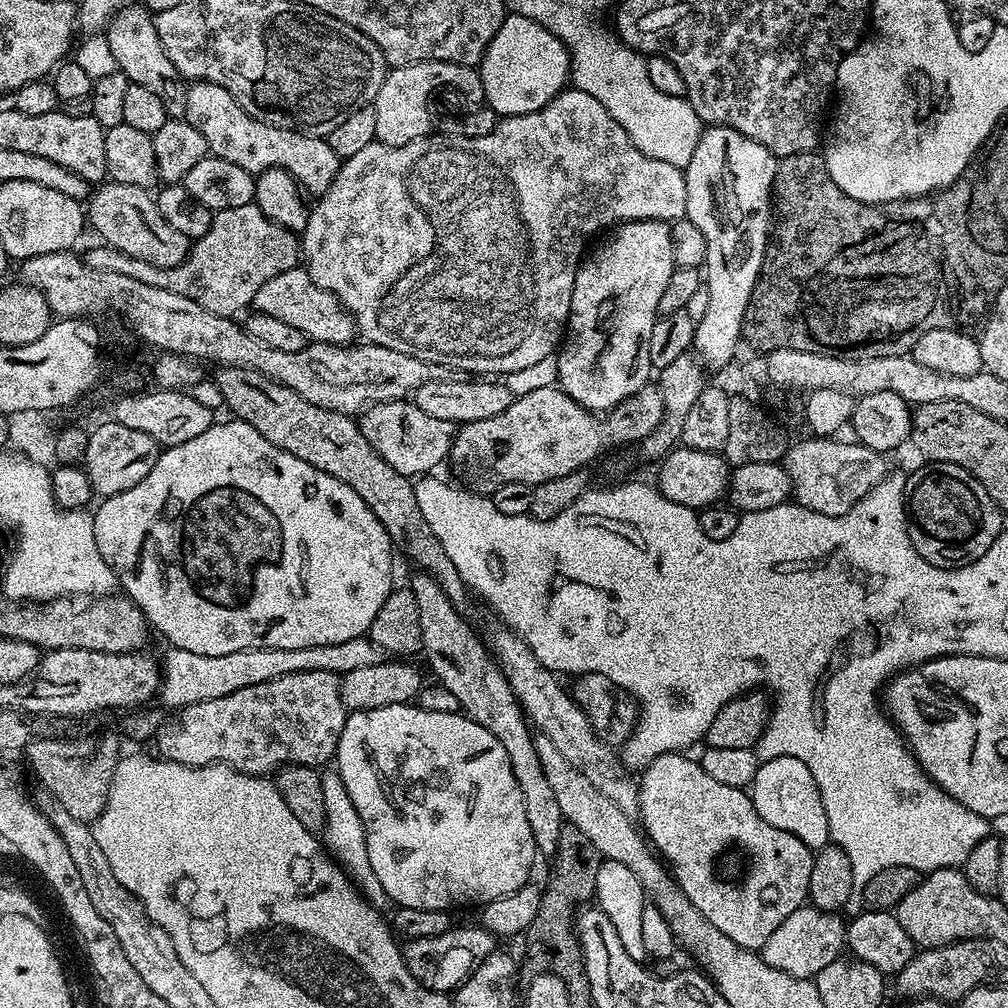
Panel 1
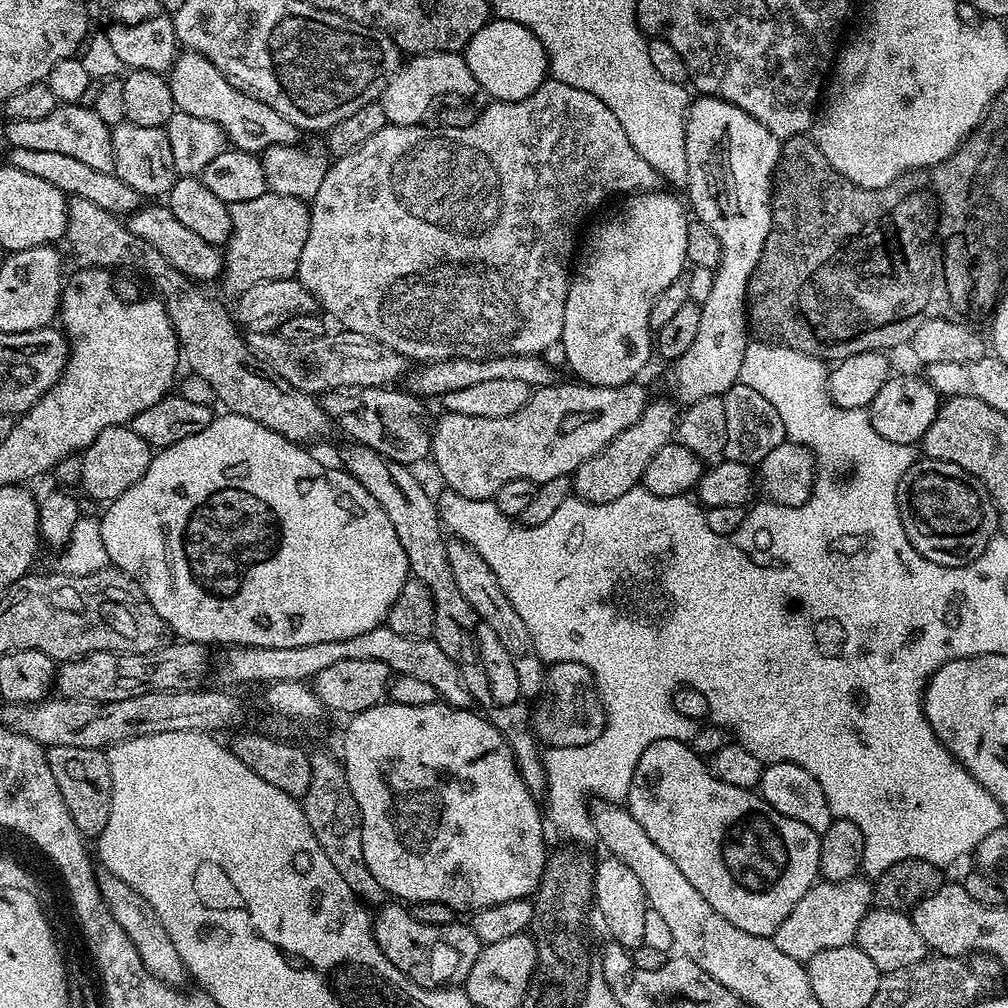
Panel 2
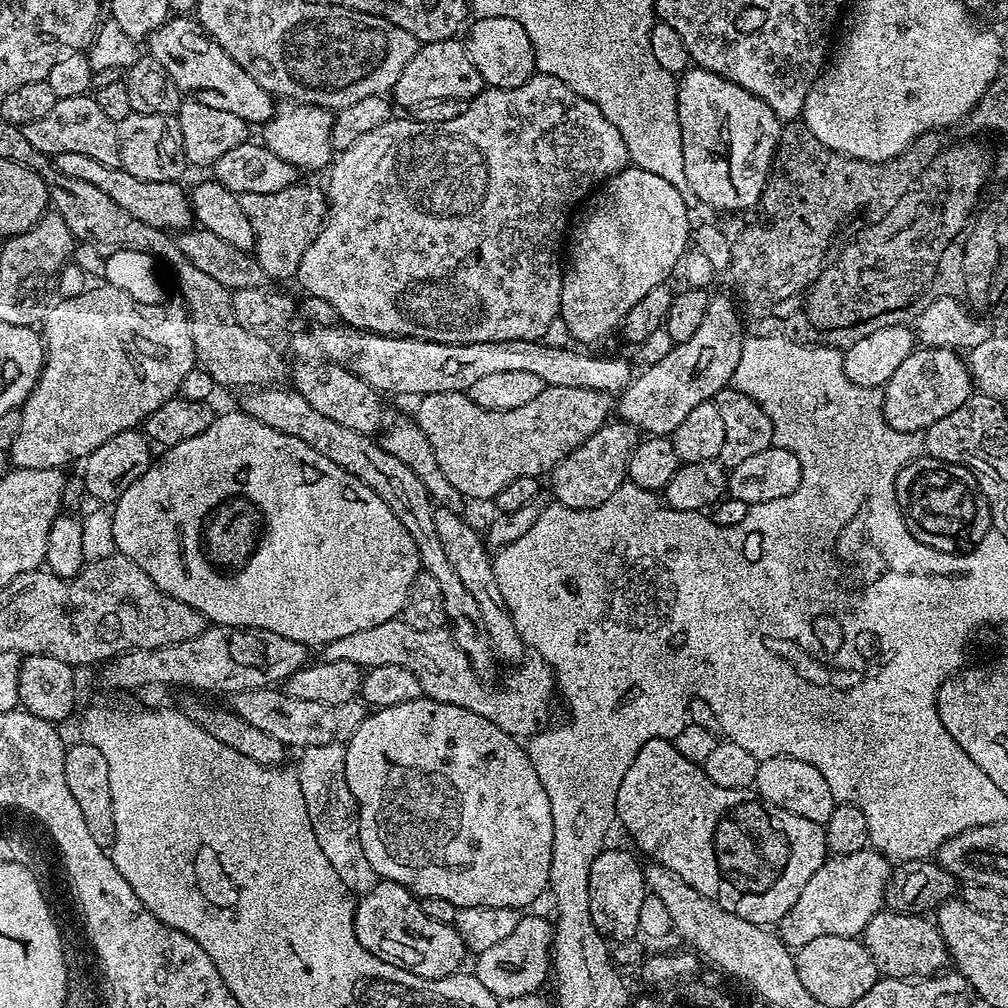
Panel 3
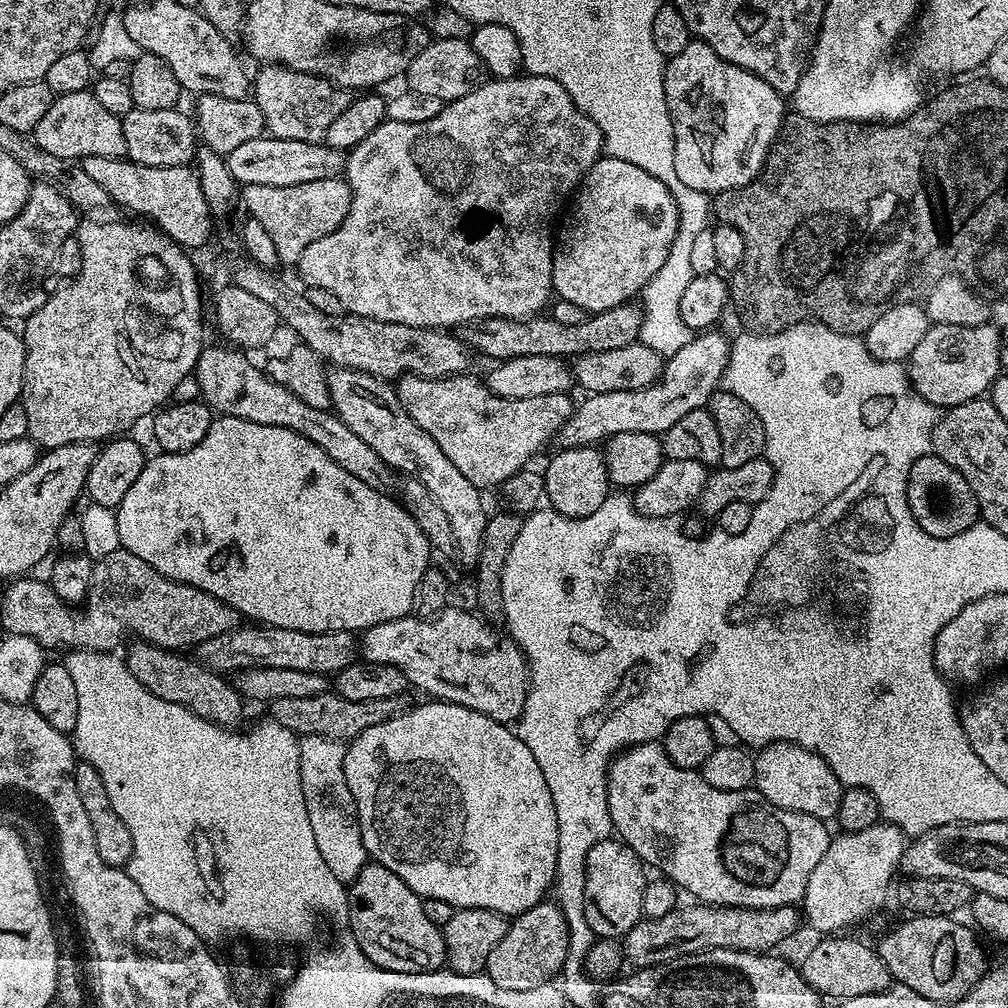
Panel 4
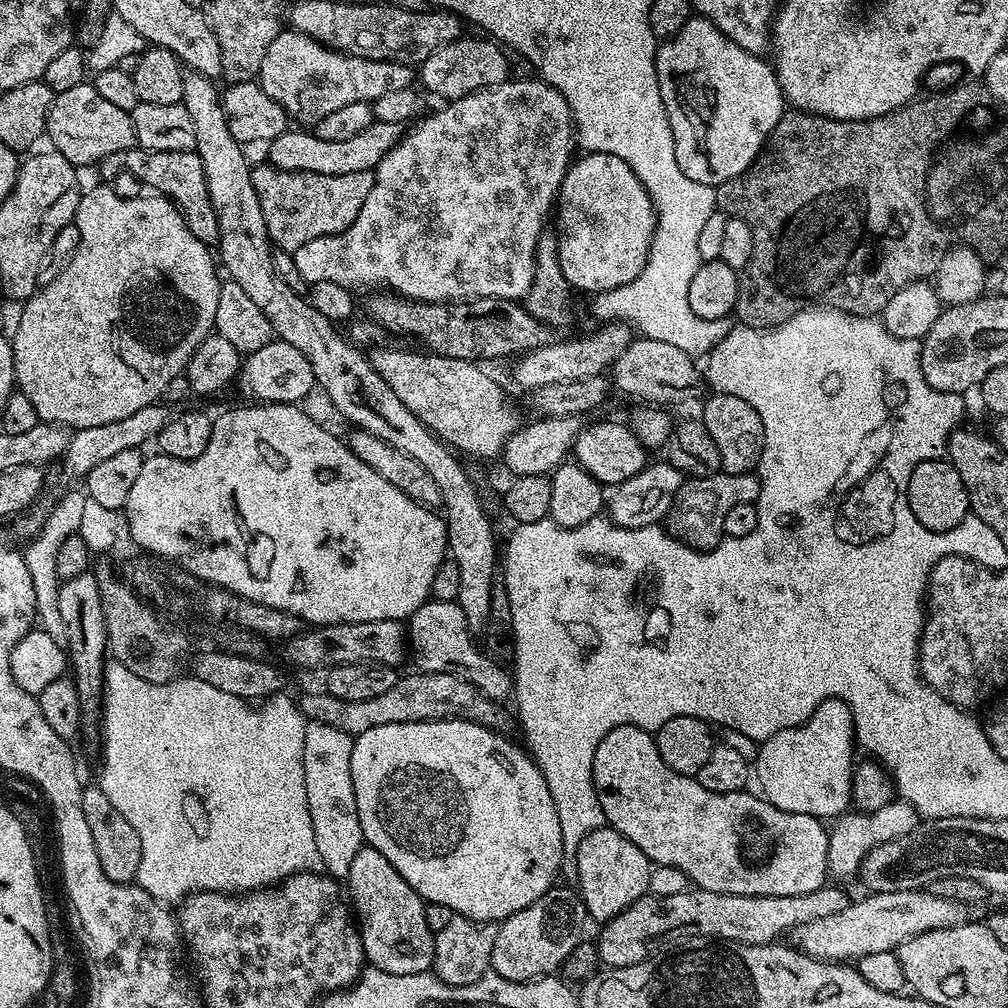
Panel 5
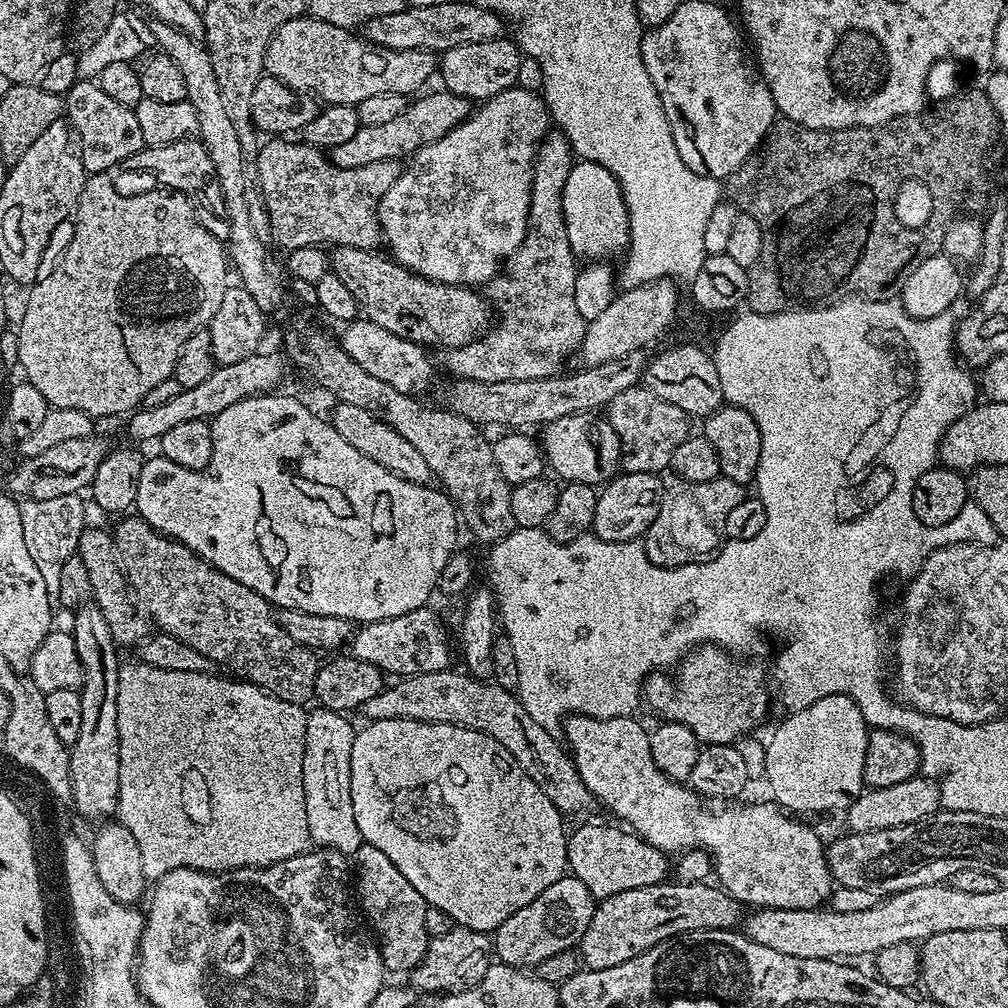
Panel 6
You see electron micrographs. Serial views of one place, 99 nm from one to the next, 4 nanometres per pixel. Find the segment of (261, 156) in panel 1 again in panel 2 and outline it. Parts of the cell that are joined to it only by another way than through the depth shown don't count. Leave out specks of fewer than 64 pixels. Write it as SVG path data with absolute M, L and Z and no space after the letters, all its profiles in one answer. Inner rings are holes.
M187 50L181 51L172 61L168 85L174 94L174 102L179 111L194 114L194 118L206 118L209 122L218 122L218 126L222 126L222 130L228 136L228 143L231 147L241 148L243 152L262 154L268 148L279 144L297 143L298 130L293 124L286 122L286 118L282 118L278 110L270 110L266 102L246 94L241 88L235 88L232 81L222 74L222 70L218 70L218 66L214 66L214 62L210 62L202 54Z

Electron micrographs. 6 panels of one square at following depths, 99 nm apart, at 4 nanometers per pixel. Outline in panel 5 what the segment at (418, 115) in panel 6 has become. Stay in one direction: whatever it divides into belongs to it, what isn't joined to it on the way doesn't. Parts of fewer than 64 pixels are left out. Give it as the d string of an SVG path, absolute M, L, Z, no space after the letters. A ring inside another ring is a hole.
M376 120L366 130L359 132L356 137L343 142L326 142L326 138L318 138L312 130L289 130L274 138L267 145L267 163L278 170L291 172L309 172L319 176L341 176L342 174L358 174L372 172L382 158L399 142L402 135L401 125L387 124Z

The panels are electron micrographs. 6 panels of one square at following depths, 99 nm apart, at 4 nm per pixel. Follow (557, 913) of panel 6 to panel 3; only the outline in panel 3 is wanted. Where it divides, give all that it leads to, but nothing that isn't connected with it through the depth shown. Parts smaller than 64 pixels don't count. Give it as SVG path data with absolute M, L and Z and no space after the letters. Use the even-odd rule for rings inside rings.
M521 915L518 926L503 942L475 957L474 974L490 994L499 1000L522 998L541 991L544 979L549 979L550 969L554 964L554 924L551 919L543 920L540 916Z

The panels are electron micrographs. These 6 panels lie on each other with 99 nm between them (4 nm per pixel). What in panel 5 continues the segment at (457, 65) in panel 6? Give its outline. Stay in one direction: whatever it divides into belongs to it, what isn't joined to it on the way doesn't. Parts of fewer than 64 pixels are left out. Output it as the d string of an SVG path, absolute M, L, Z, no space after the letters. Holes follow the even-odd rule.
M461 38L434 50L434 54L426 57L419 65L420 72L418 68L419 83L420 80L424 83L423 91L428 94L433 92L441 96L441 101L447 102L483 88L493 88L509 79L509 53L491 38L480 39L484 40Z

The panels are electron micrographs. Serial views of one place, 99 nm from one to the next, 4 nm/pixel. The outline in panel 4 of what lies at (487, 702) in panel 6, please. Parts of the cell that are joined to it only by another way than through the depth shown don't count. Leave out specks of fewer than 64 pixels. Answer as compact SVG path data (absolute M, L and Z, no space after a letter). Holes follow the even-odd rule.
M329 690L322 694L314 694L314 698L278 698L271 701L271 719L286 726L297 736L321 736L351 742L362 730L370 730L370 726L378 726L390 718L399 716L405 711L404 696L390 698L374 698L374 702L350 702L350 698L337 696Z

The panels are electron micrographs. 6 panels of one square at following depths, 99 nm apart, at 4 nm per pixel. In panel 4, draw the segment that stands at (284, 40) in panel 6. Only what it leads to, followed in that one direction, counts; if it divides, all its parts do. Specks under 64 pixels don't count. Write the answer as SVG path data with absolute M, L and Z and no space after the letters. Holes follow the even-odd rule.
M264 64L261 69L254 76L254 99L264 115L267 135L290 138L294 142L321 143L334 118L346 110L349 93L326 78L299 72L284 64Z

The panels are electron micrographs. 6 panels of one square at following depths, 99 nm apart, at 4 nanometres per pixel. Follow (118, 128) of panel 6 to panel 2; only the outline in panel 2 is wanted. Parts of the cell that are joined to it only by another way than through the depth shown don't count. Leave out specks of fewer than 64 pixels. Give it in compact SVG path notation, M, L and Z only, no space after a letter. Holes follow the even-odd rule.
M60 104L46 118L29 118L27 122L8 120L5 123L4 136L12 148L22 150L47 150L57 154L67 154L70 158L79 158L86 166L103 172L114 172L114 142L112 128L92 108L83 108L81 104Z

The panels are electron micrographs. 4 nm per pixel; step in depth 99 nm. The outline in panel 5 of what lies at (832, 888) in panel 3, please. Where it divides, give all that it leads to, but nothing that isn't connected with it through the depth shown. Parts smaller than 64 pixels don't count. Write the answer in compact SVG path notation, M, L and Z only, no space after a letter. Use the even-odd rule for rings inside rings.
M893 798L882 810L858 812L849 810L831 825L828 833L828 870L833 877L848 880L859 873L864 864L866 854L877 848L882 842L890 842L894 838L902 838L902 834L910 834L918 823L916 809L899 798Z

